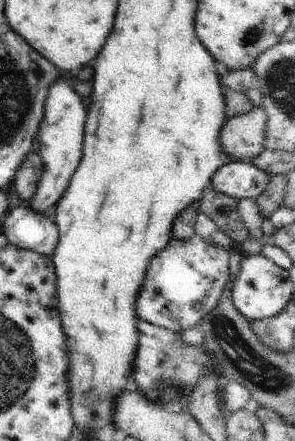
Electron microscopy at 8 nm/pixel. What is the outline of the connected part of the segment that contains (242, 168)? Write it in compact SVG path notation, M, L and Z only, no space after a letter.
M232 161L218 168L212 179L211 189L236 199L255 199L264 191L270 173L248 162Z

